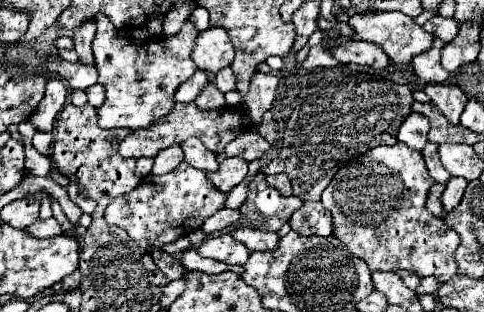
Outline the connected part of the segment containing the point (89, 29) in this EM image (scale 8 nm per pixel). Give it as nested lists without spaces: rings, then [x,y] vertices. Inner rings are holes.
[[[95,20],[83,22],[83,26],[79,26],[79,30],[75,30],[73,34],[75,52],[83,64],[93,64],[93,52],[91,52],[93,36],[95,36]]]

